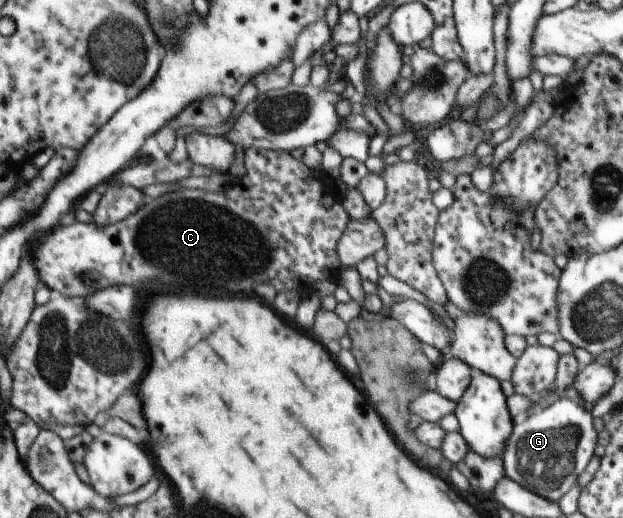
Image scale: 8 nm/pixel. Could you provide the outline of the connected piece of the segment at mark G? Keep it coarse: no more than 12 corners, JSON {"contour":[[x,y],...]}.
{"contour":[[559,395],[513,421],[504,475],[557,502],[593,457],[597,433]]}

